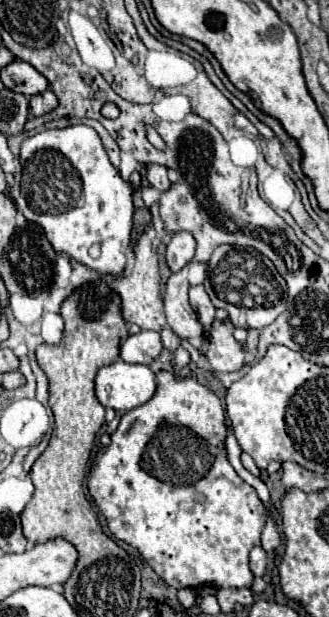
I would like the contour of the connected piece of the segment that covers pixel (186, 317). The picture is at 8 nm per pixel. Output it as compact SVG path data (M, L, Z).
M189 262L183 270L171 274L171 278L167 280L165 294L163 294L165 316L167 316L167 324L173 328L177 336L193 342L209 342L211 336L207 336L207 332L203 330L187 298L188 273L191 264L192 262Z

